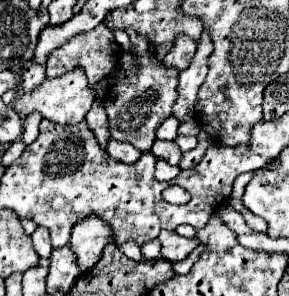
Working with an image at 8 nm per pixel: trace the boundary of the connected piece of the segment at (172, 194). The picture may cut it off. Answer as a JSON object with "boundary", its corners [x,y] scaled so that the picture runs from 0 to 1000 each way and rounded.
{"boundary":[[[585,628],[564,662],[571,662],[571,682],[592,682],[592,689],[640,689],[640,682],[654,682],[654,655],[633,635],[619,635],[619,628]]]}

